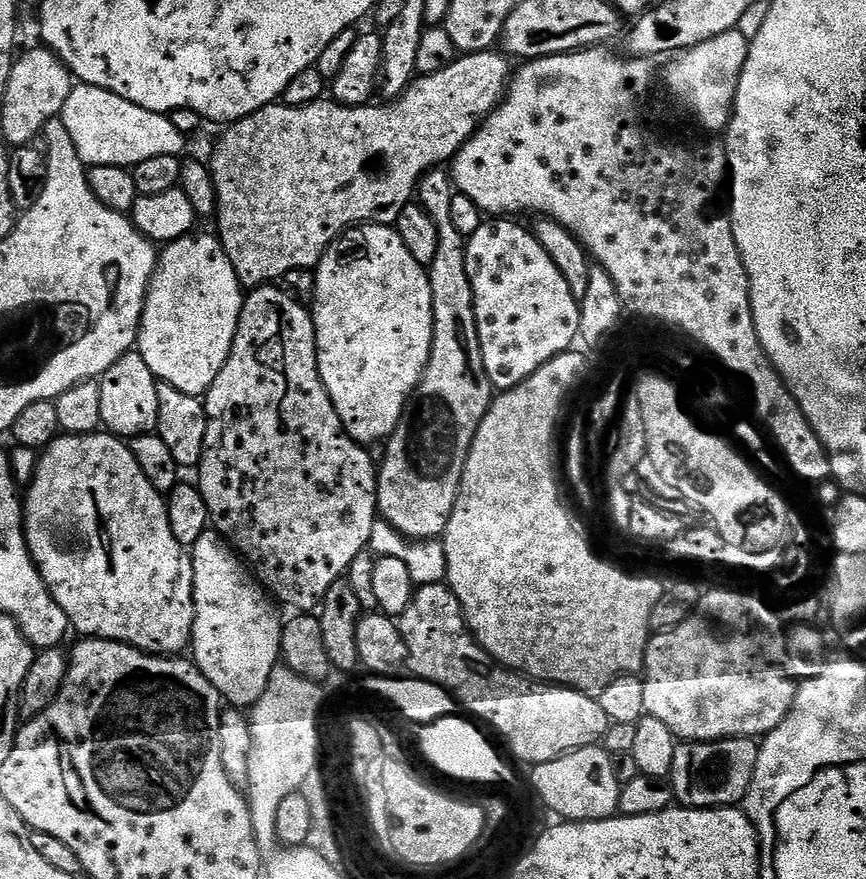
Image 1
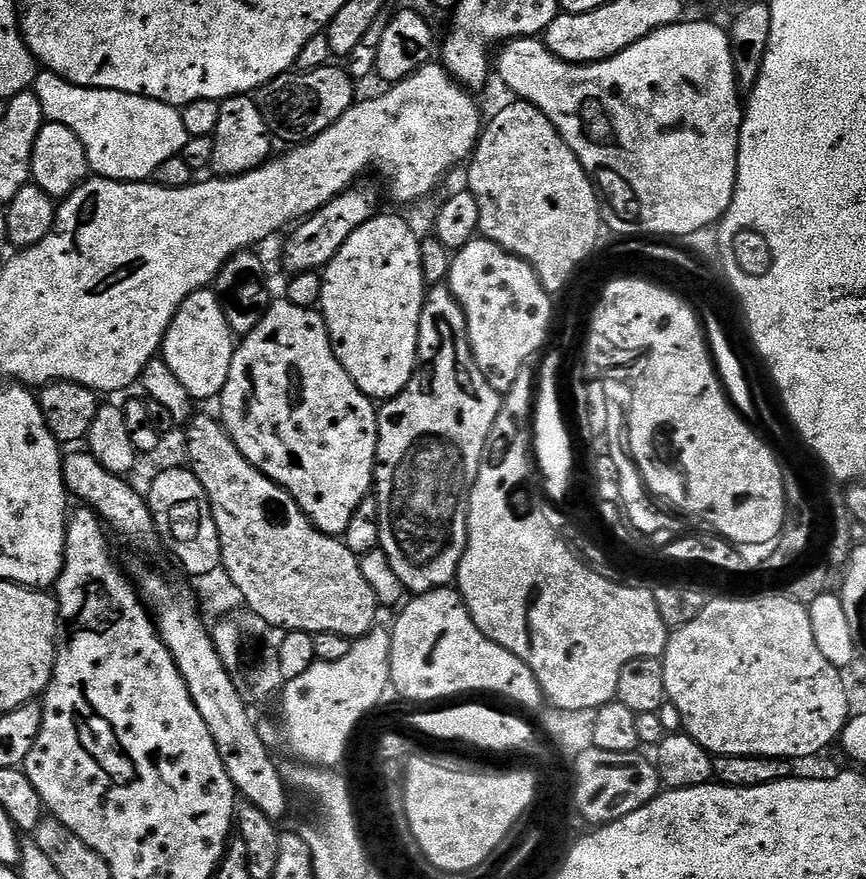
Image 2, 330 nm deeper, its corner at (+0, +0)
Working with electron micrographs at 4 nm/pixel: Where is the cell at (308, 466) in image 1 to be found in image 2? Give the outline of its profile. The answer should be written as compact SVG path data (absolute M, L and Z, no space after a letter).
M286 298L273 299L269 303L262 322L258 322L258 326L254 326L250 335L243 337L236 344L236 353L230 362L230 374L226 378L226 386L218 397L219 404L221 415L219 414L218 420L230 434L234 446L238 446L238 450L242 450L245 458L255 468L262 470L262 474L266 474L266 478L282 485L292 495L294 502L298 502L298 506L306 514L306 518L310 518L310 522L315 528L322 530L322 534L337 538L343 537L346 525L350 523L350 518L354 518L354 510L358 510L360 503L368 497L374 488L376 447L378 446L378 408L373 399L355 385L350 374L346 372L335 356L331 338L328 336L327 324L321 313L316 308L294 306L294 302L290 302Z

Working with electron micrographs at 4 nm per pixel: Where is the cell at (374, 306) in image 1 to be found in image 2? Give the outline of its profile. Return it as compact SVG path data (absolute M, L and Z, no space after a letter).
M377 214L373 216L372 219L366 221L362 226L358 226L358 230L354 230L354 234L350 234L350 238L346 238L346 242L342 244L342 249L338 250L338 254L336 254L327 267L323 269L321 275L323 286L318 306L327 324L328 336L331 338L332 349L335 352L335 356L341 362L346 372L350 374L350 378L355 382L355 385L376 402L387 402L396 397L397 394L409 384L409 380L416 370L418 330L421 324L421 312L424 309L424 298L427 296L428 289L428 285L422 274L420 241L419 235L416 236L412 233L411 226L408 225L402 217Z

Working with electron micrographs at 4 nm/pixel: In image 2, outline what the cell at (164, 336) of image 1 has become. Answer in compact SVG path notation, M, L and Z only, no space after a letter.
M201 290L190 294L190 298L182 302L178 314L174 314L166 330L162 359L166 366L170 366L170 370L174 370L174 378L178 378L182 386L186 386L193 401L215 401L219 397L226 386L234 353L234 337L226 322L226 314L222 314L222 306L215 291Z

